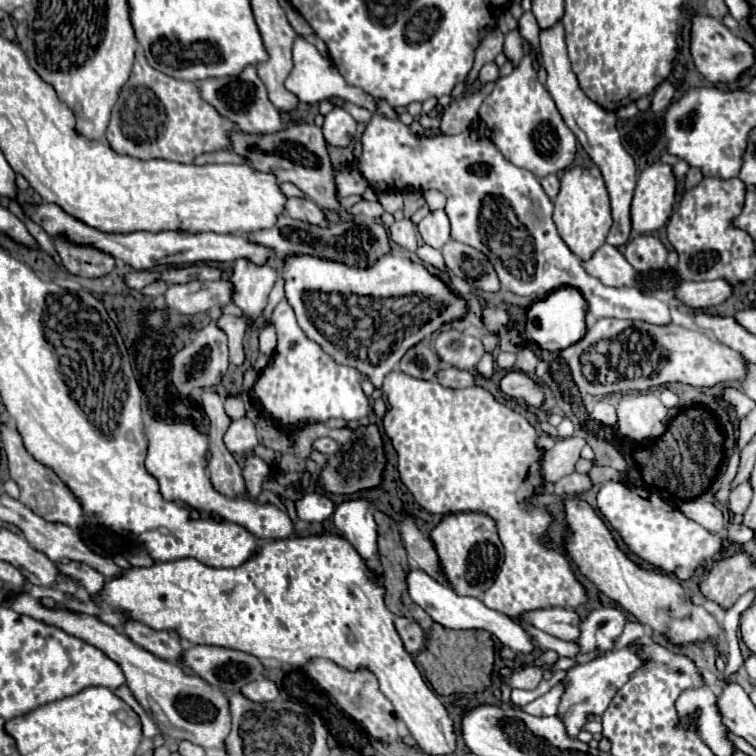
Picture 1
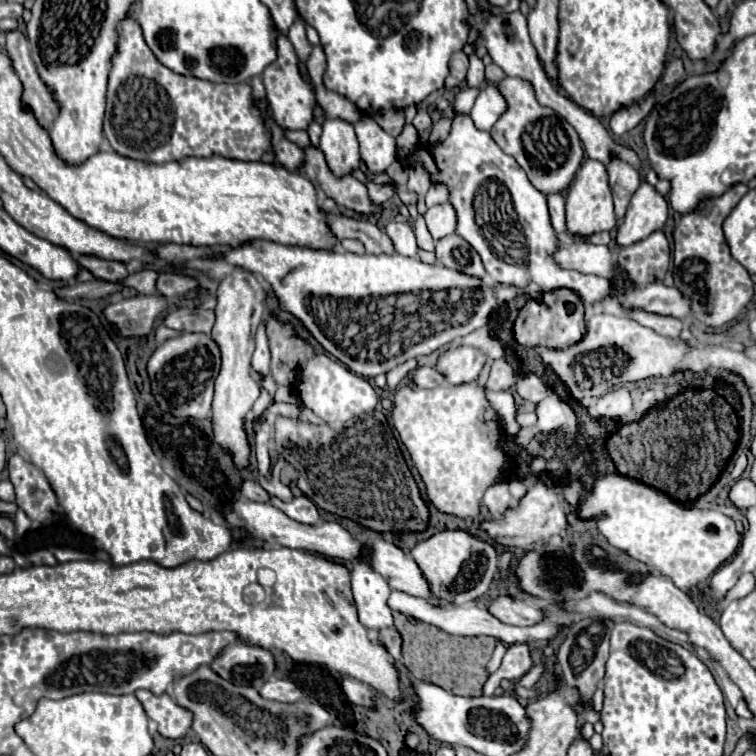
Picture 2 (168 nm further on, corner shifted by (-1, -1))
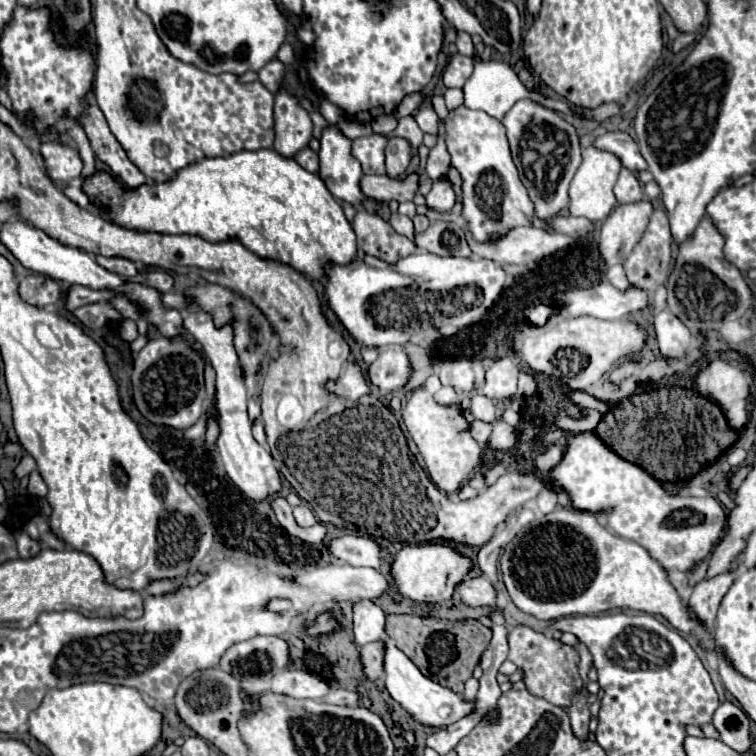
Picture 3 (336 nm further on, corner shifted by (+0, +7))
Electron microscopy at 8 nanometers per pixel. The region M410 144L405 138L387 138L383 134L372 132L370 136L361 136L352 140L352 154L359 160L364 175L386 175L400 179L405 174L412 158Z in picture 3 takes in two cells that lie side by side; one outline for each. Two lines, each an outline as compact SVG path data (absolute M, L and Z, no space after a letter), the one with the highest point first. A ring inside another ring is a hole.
M372 132L370 136L361 136L352 140L352 154L359 160L364 175L386 175L384 151L389 138L383 134Z
M395 137L388 140L384 151L386 176L400 179L405 174L412 158L410 144L405 138Z

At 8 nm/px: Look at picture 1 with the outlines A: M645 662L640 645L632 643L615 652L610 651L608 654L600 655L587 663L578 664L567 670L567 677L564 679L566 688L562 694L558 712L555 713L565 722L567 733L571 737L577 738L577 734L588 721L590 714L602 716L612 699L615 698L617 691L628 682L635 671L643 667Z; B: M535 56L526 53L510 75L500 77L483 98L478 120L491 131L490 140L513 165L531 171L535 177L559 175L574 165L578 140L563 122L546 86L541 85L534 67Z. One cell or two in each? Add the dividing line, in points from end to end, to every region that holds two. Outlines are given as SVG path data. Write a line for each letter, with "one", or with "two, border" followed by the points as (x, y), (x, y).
A: one
B: one

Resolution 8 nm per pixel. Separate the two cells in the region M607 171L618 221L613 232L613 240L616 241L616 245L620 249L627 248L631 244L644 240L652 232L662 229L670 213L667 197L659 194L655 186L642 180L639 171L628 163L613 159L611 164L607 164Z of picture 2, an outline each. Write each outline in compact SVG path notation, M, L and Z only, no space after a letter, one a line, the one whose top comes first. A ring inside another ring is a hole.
M617 159L607 164L607 171L615 214L619 222L624 218L628 203L634 192L638 190L642 179L639 171L636 171L633 166Z
M642 180L628 203L624 218L617 223L613 240L621 248L627 248L650 236L665 226L670 207L667 197L658 193L655 186Z

